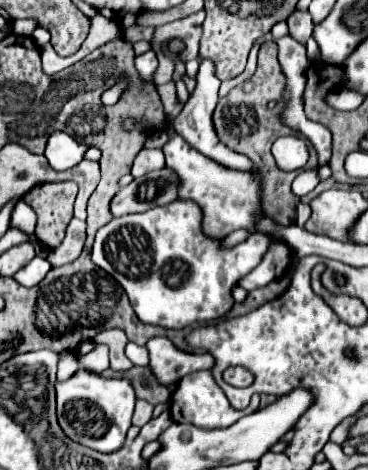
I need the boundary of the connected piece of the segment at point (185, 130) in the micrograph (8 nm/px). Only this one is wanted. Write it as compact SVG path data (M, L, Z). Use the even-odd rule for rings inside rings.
M202 58L202 60L200 60L198 74L196 74L196 88L190 92L190 98L188 98L188 102L184 104L184 110L180 112L180 116L172 120L172 126L174 126L176 134L180 134L192 148L196 148L198 152L202 152L202 154L206 154L208 158L216 160L218 164L222 164L222 166L226 166L226 168L234 168L234 170L252 170L254 164L252 164L244 154L238 154L238 152L230 150L228 146L224 146L224 144L216 138L216 132L214 132L214 128L212 128L212 112L214 112L216 102L218 102L218 88L220 88L220 80L216 78L214 62L208 60L208 58Z

